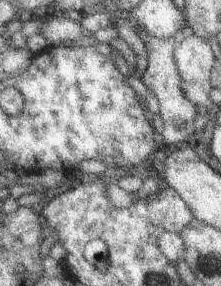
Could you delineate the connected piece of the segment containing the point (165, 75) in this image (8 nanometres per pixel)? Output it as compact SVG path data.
M139 27L139 30L141 32L141 40L147 49L148 61L147 70L142 77L142 83L154 93L159 104L158 115L163 121L160 140L167 150L183 146L186 144L188 137L194 133L194 119L198 115L198 107L184 95L180 71L178 71L176 61L174 61L174 51L176 51L179 36L156 39L156 37L150 37L144 31L144 27Z

